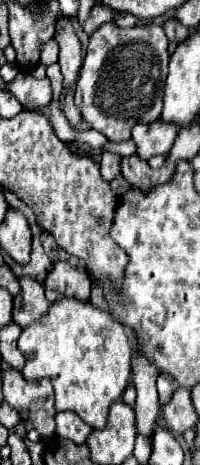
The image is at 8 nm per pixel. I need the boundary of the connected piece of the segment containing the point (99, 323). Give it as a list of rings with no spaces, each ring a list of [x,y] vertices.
[[[63,297],[57,303],[51,303],[47,313],[39,317],[35,323],[25,327],[19,335],[19,351],[25,355],[25,367],[23,367],[23,377],[31,381],[39,381],[43,377],[49,377],[55,387],[55,409],[65,411],[71,409],[75,411],[89,427],[93,429],[103,429],[107,423],[107,413],[109,407],[121,399],[129,375],[131,375],[131,345],[129,345],[129,335],[127,327],[117,321],[111,313],[101,311],[93,307],[89,301],[79,301],[73,297]]]

